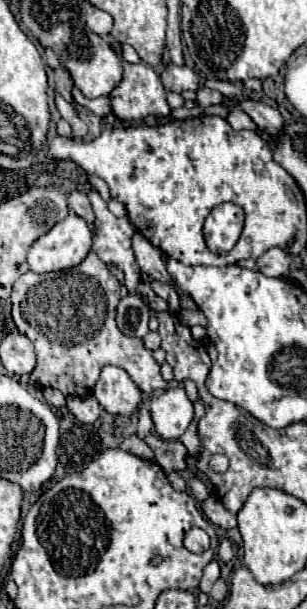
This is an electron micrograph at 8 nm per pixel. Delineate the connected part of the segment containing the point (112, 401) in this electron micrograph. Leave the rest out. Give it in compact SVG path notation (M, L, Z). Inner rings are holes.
M103 366L99 382L93 390L99 404L113 416L131 416L139 410L143 398L141 388L119 366Z

